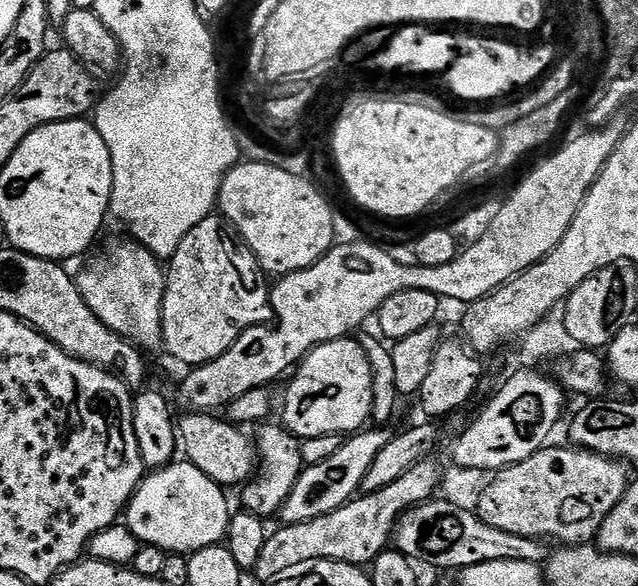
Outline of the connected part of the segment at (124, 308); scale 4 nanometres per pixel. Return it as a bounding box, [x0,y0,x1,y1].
[76,238,166,349]

